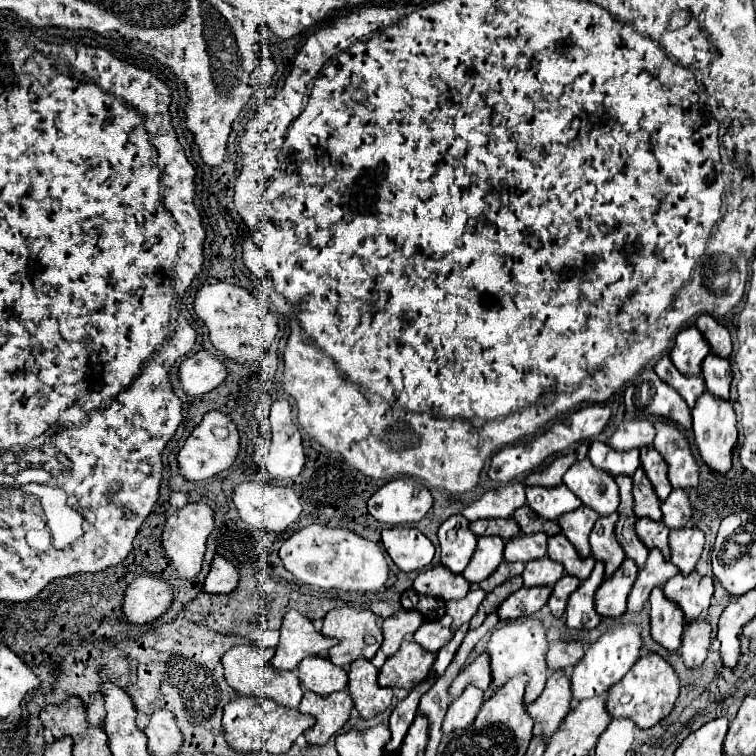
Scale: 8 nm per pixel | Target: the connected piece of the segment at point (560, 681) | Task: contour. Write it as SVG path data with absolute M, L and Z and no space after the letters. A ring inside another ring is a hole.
M552 672L542 696L528 706L528 714L534 720L534 736L548 742L570 712L570 700L572 692L568 672Z

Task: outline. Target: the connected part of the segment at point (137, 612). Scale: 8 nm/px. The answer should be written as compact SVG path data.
M142 574L124 592L124 616L132 624L160 618L174 600L174 586L162 574Z

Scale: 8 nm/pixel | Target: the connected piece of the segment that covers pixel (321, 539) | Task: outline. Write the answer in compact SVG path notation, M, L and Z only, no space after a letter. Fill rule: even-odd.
M306 526L294 532L280 548L280 558L300 582L318 586L322 590L354 590L368 592L380 590L388 580L388 562L378 544L358 536L352 530L328 528L328 526Z

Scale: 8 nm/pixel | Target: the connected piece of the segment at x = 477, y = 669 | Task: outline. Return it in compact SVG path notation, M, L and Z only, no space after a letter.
M484 652L484 654L480 654L470 666L466 666L458 676L456 676L456 680L452 682L452 686L448 688L448 694L450 694L450 698L454 700L454 698L458 698L462 692L464 692L464 688L468 686L468 684L472 684L472 686L476 686L476 688L480 688L480 690L488 690L490 688L490 682L492 682L492 676L490 676L490 658L488 658L488 654Z

